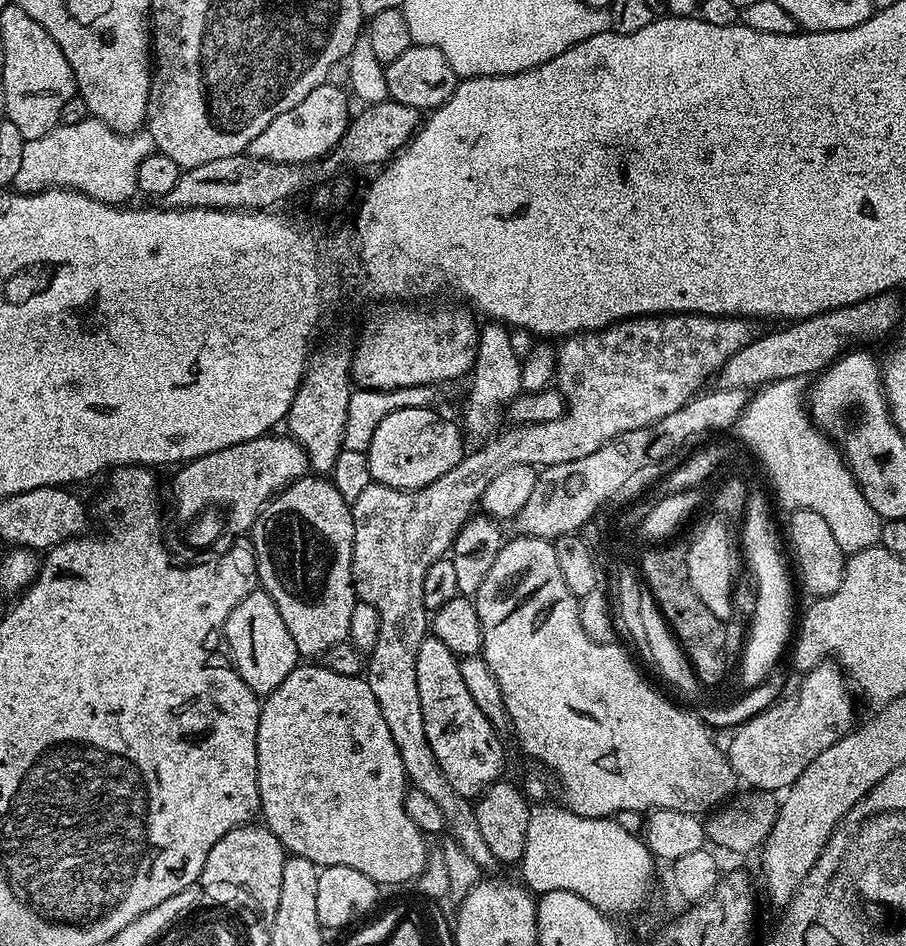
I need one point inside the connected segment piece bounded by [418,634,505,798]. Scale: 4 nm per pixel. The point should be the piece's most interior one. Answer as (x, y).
(468, 747)

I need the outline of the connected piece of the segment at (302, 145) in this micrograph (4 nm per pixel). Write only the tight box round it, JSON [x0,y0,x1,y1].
[247,82,350,164]

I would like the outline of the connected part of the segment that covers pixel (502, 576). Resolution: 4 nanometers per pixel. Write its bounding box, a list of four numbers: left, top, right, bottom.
[474,534,738,820]

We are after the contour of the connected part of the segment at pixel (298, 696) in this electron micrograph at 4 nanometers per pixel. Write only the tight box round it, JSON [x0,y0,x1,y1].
[258,662,430,886]

